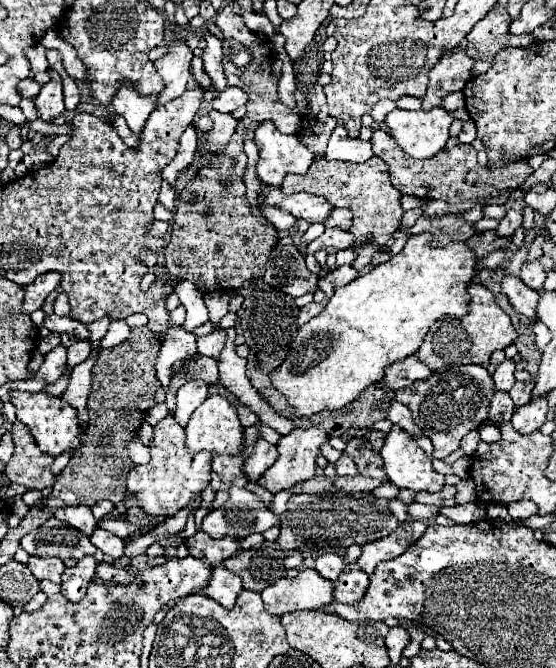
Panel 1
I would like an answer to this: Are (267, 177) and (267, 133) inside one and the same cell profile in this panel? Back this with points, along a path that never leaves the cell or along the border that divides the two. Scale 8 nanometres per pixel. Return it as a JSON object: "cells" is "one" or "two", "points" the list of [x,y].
{"cells":"one","points":[[268,165]]}

